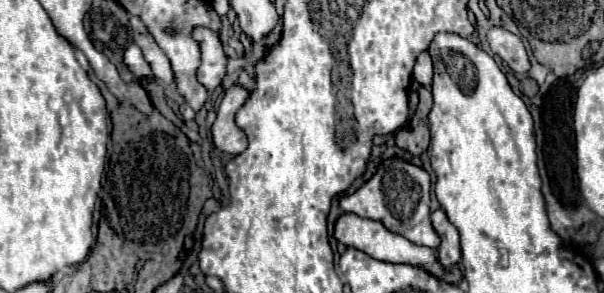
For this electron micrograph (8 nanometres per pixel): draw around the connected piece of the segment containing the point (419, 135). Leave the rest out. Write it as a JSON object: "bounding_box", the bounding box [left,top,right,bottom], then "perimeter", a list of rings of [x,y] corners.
{"bounding_box":[396,82,432,156],"perimeter":[[[414,82],[414,88],[420,94],[420,104],[418,104],[418,110],[414,112],[410,124],[396,132],[396,144],[414,156],[420,156],[422,152],[426,152],[426,148],[430,144],[428,114],[432,108],[432,92],[424,86],[420,86],[418,82]]]}

